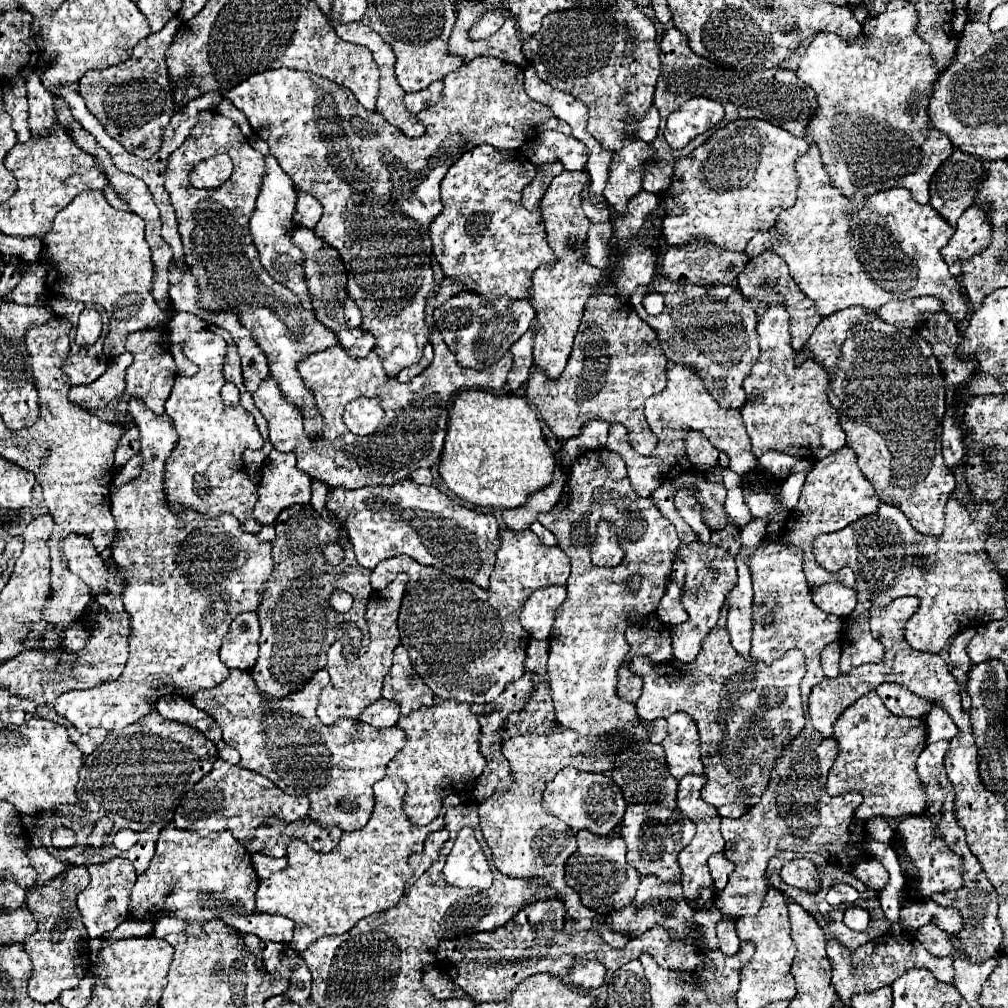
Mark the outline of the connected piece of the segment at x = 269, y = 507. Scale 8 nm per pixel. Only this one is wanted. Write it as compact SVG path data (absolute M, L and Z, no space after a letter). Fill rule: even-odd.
M272 450L268 460L264 462L264 470L262 470L262 482L258 484L258 502L254 508L254 518L260 524L274 524L276 516L292 506L292 504L308 504L312 498L312 488L310 488L310 478L308 474L300 472L296 468L296 456L294 454L284 454L278 450Z

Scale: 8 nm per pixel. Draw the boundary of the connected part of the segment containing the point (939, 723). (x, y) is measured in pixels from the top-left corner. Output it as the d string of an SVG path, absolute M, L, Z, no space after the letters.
M932 706L932 712L926 716L928 742L952 740L956 734L958 734L958 728L952 724L950 716L940 706Z

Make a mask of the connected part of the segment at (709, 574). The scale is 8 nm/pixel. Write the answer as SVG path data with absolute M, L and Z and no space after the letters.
M728 526L720 532L712 532L708 544L696 542L690 546L682 544L678 548L676 556L684 560L686 576L688 576L682 590L682 606L688 612L688 622L672 628L672 648L674 648L674 656L680 662L692 662L698 656L704 638L716 626L724 598L728 596L728 590L736 586L738 574L736 574L734 558L738 554L738 548L740 548L740 528L736 526Z

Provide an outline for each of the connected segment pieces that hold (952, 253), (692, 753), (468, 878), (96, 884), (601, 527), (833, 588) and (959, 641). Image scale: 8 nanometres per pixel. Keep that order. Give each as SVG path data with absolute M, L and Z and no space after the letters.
M970 206L958 218L956 232L950 238L948 246L942 250L942 256L952 266L954 276L960 274L960 266L964 260L968 260L974 254L980 254L990 244L992 228L984 212L984 208Z
M676 712L668 718L668 736L664 738L662 746L666 752L670 774L676 780L690 772L694 774L704 772L698 748L698 728L688 714Z
M462 828L456 844L446 860L444 878L456 888L480 888L486 890L492 886L492 872L488 860L474 838L472 828Z
M114 858L104 864L88 866L90 872L90 884L86 886L84 892L78 894L78 910L82 914L84 928L88 930L90 938L102 938L106 932L112 932L118 928L128 918L128 902L130 902L130 892L136 882L136 872L130 860Z
M602 520L598 522L598 530L596 530L596 538L590 550L590 558L594 566L618 566L624 558L624 550L618 544L616 532L612 522Z
M828 582L824 586L814 586L810 588L810 596L812 596L812 602L820 610L832 612L838 618L846 618L846 614L852 612L852 608L857 603L856 590L840 582Z
M968 628L968 630L962 630L950 644L950 650L948 650L948 656L950 656L950 662L952 662L952 674L956 676L956 682L960 684L960 690L966 692L966 682L968 682L968 670L972 666L972 660L966 652L966 646L968 642L974 638L976 634L976 628Z

